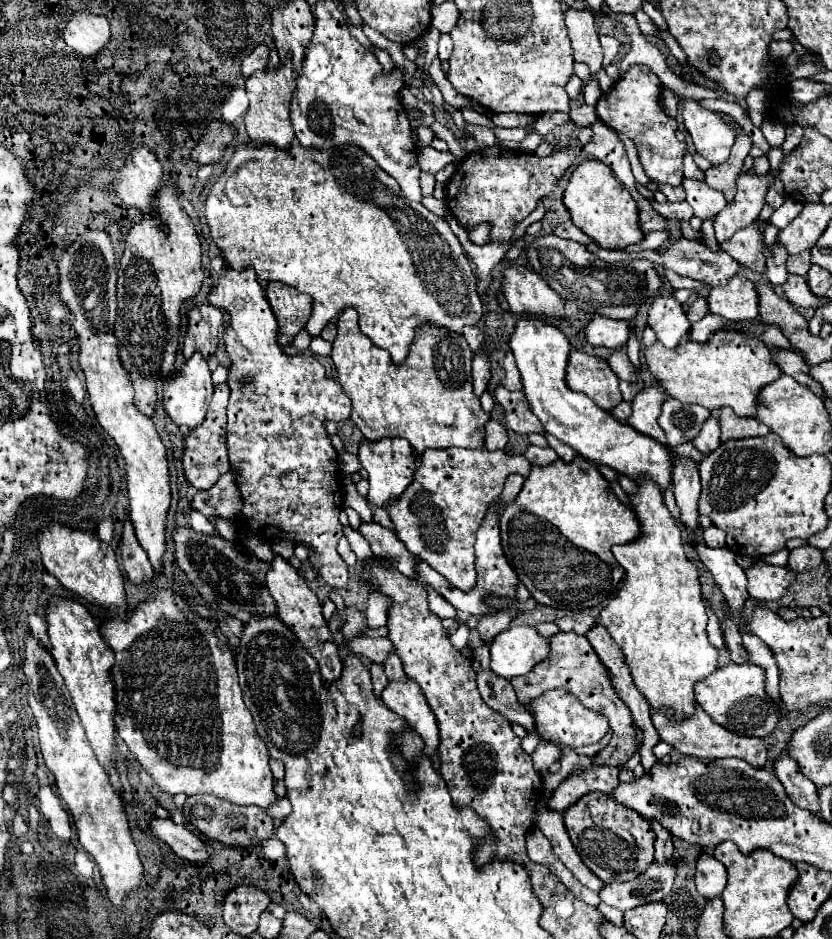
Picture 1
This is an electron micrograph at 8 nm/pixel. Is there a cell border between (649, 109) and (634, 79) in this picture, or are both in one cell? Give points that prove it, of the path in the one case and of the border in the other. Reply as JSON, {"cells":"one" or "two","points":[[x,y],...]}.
{"cells":"one","points":[[639,94]]}

